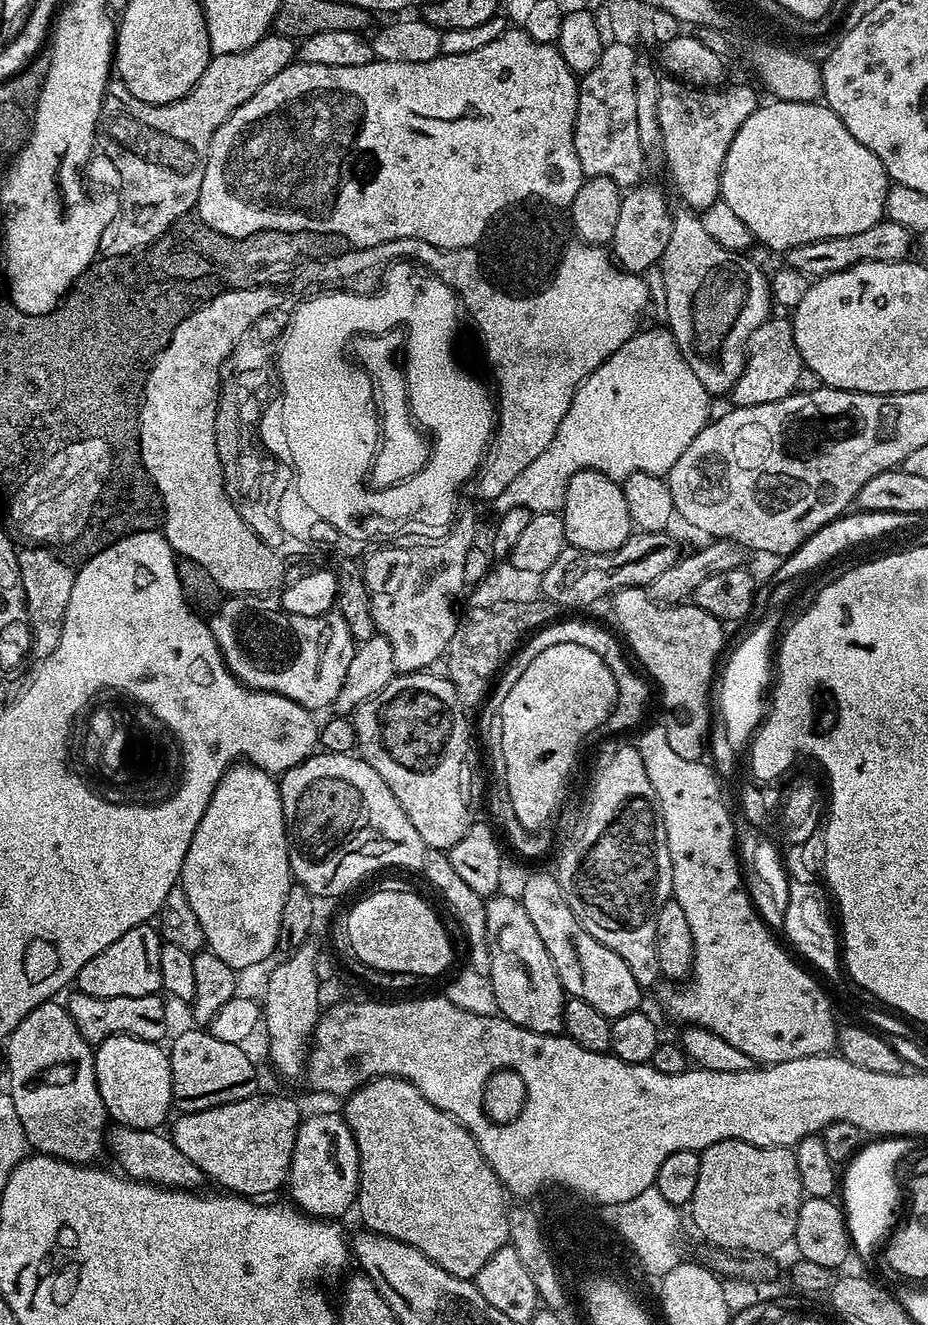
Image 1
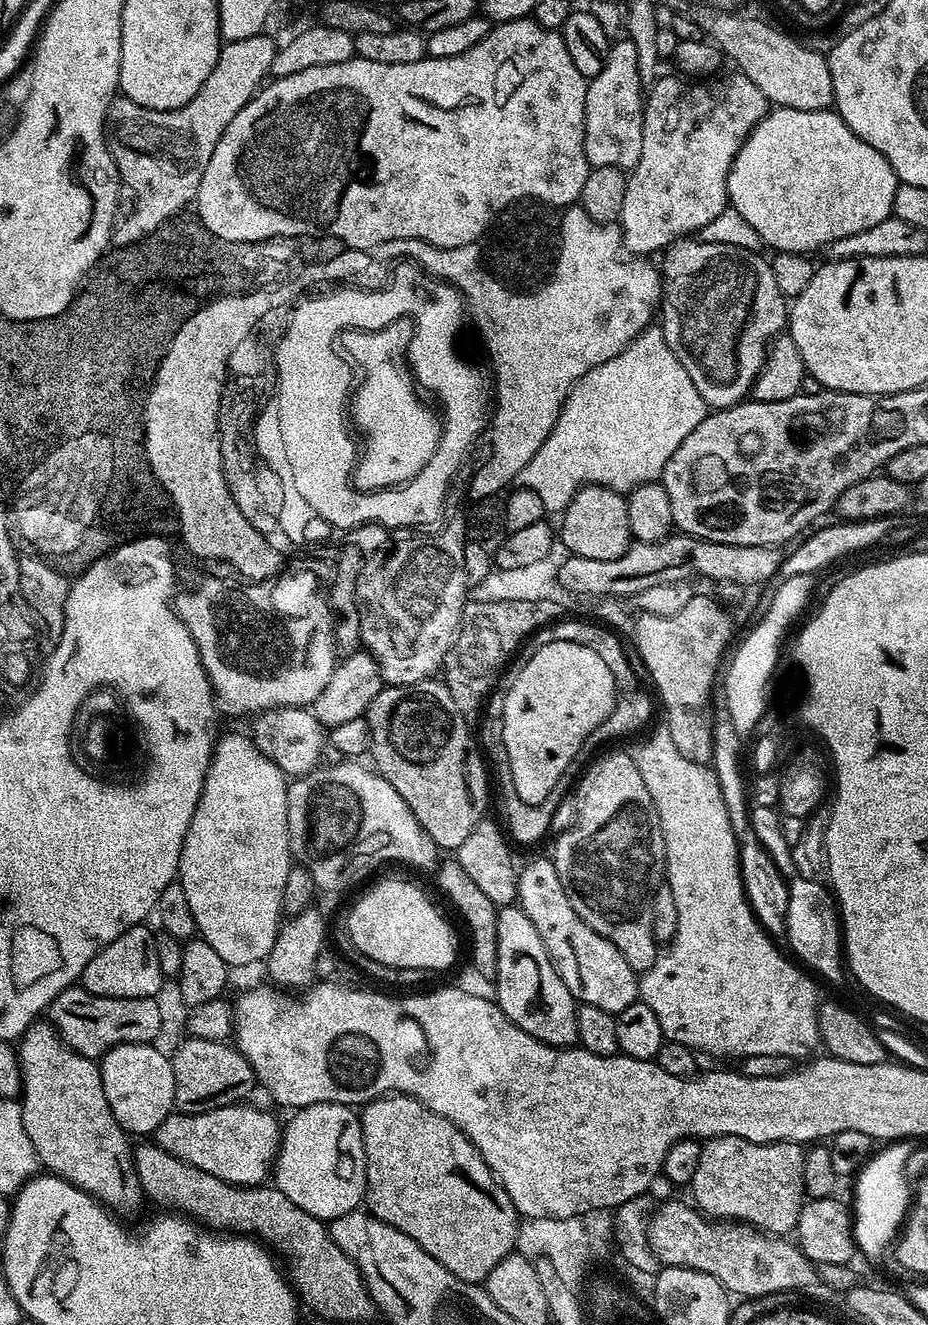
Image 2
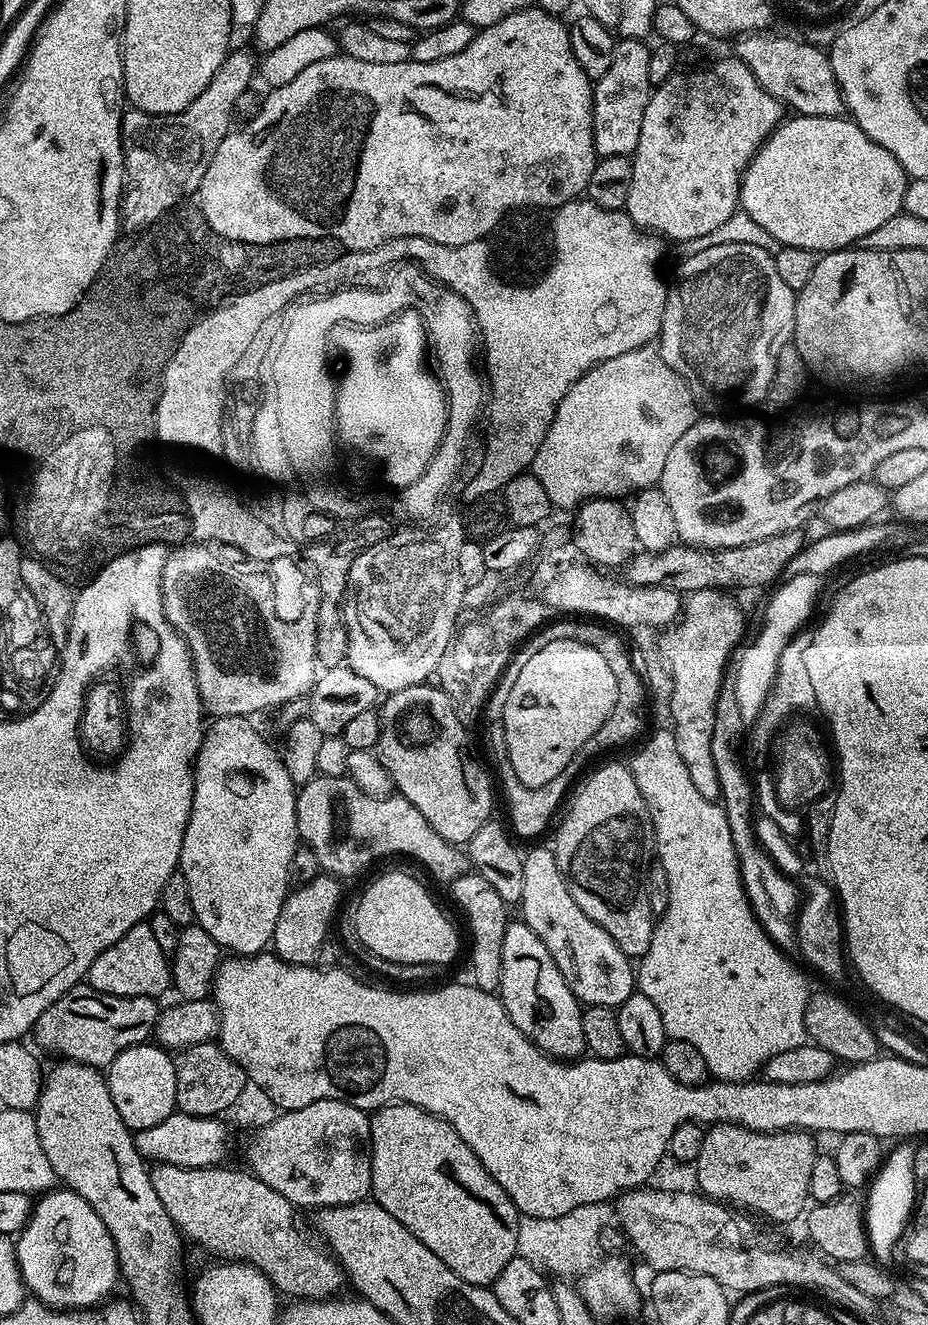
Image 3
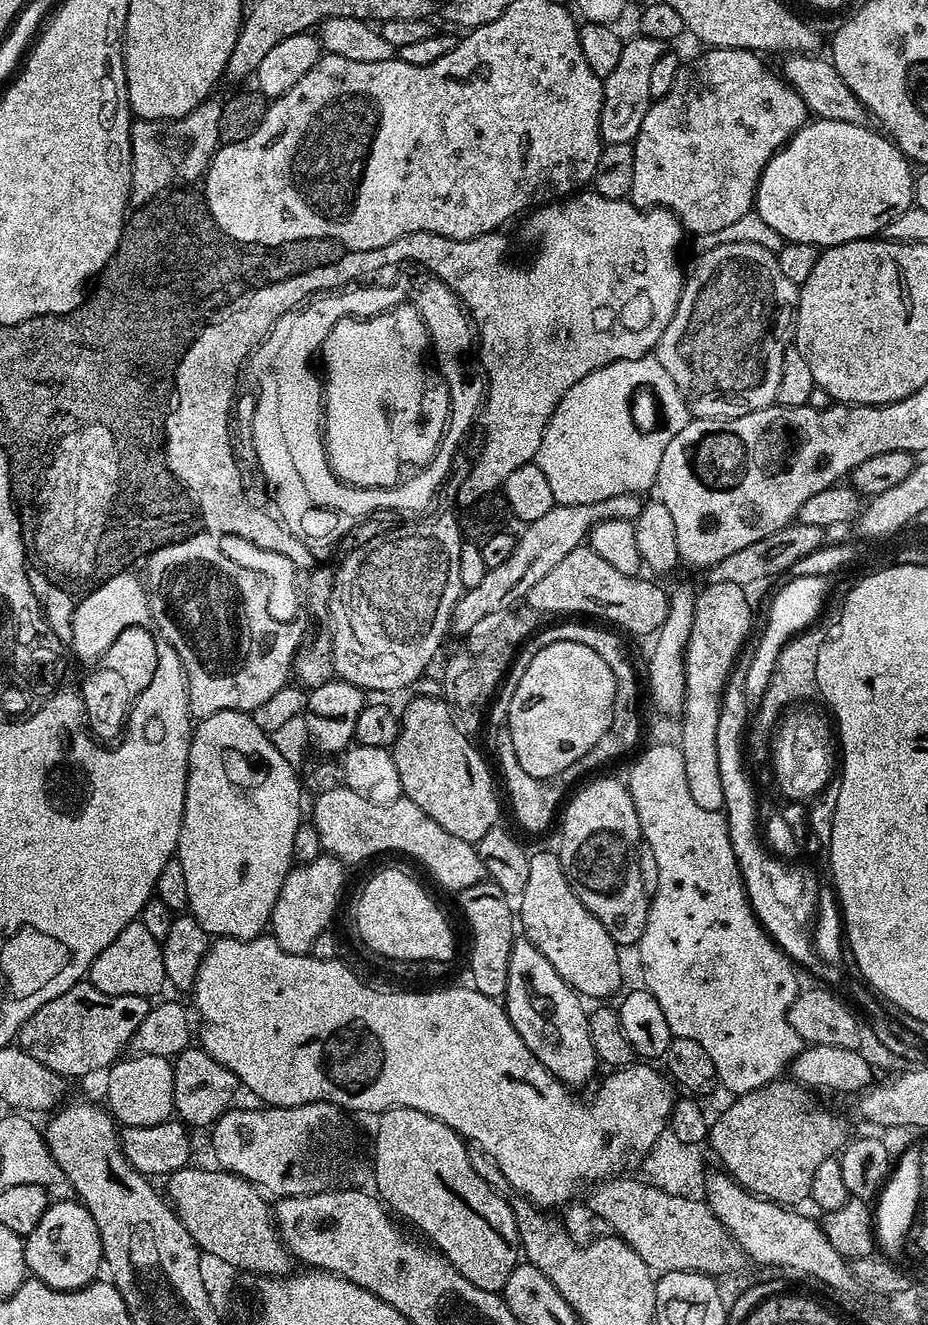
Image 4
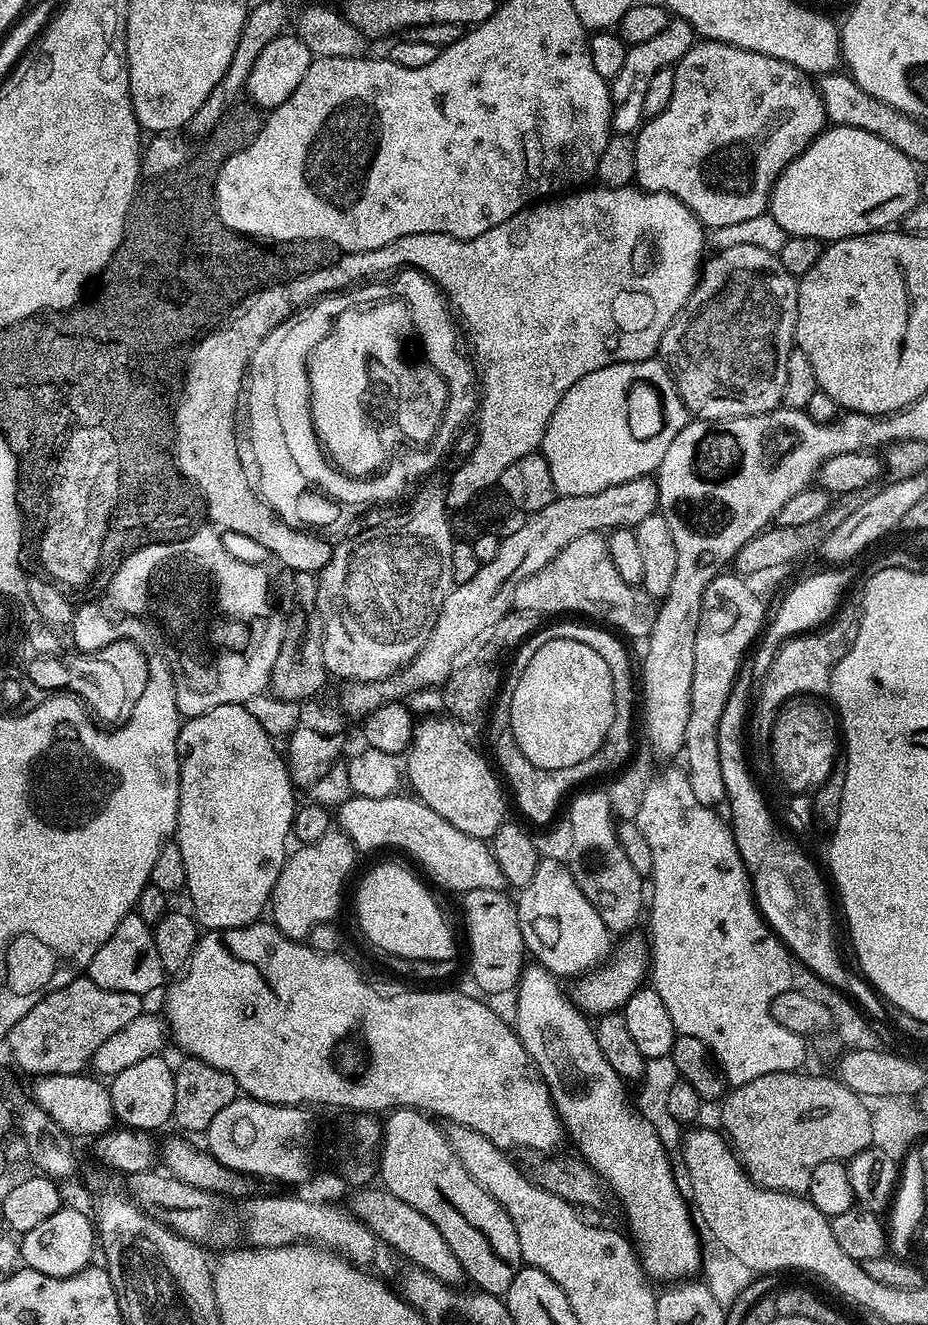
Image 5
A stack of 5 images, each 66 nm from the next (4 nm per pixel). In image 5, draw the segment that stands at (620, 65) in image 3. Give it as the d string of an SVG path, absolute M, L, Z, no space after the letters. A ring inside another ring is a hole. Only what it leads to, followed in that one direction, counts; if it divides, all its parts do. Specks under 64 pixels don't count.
M679 18L669 19L667 26L650 42L633 44L626 54L626 66L610 82L612 90L612 131L616 134L632 134L644 123L646 117L642 105L646 99L646 90L650 78L658 70L672 68L689 52L694 43L694 33L690 25Z

